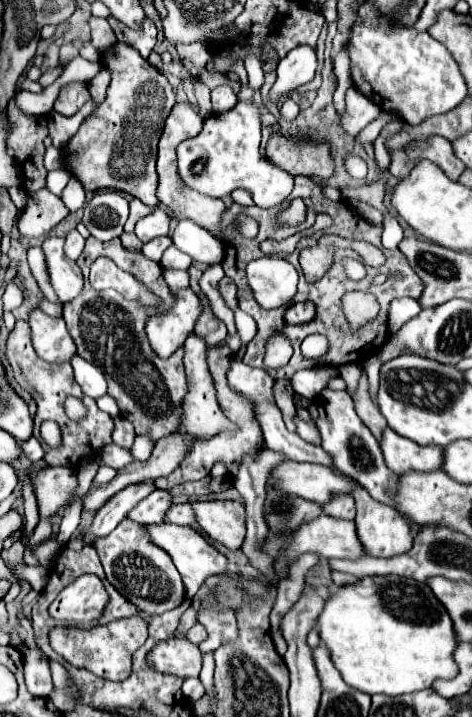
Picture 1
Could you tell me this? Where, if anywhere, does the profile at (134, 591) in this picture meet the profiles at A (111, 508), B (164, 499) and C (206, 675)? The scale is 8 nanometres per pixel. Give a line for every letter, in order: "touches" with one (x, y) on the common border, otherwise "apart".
A: touches (112, 529)
B: touches (135, 520)
C: apart

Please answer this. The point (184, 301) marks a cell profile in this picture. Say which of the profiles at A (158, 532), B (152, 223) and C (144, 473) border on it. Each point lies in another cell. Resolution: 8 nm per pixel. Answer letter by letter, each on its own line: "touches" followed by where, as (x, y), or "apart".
A: apart
B: apart
C: touches (186, 339)

